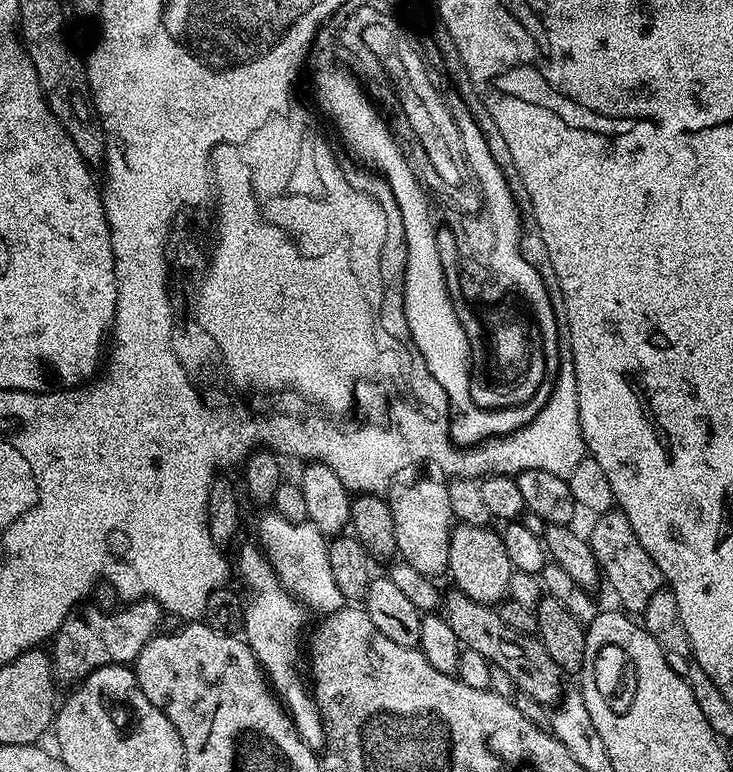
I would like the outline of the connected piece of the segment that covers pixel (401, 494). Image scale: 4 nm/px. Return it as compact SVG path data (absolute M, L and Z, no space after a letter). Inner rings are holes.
M416 480L413 484L399 484L397 483L386 496L390 514L394 514L394 534L399 559L424 576L436 578L439 572L447 573L448 551L454 527L447 483Z

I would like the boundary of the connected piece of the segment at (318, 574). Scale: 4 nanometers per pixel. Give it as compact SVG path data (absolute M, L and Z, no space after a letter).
M268 510L258 520L259 543L265 550L268 562L276 572L280 584L309 611L328 615L345 607L344 595L331 573L327 537L308 521L287 522L275 510Z

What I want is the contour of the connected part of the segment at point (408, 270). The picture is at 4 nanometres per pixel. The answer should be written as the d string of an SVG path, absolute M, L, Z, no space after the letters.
M332 22L325 23L312 39L312 47L306 57L306 76L312 79L312 88L316 91L316 104L332 119L338 135L344 144L360 160L379 172L388 183L394 198L398 202L398 210L402 214L404 227L404 313L406 326L410 330L411 347L422 354L426 362L426 370L434 374L438 386L446 390L448 399L448 415L446 423L452 443L470 448L473 444L481 444L484 434L484 416L493 412L488 406L476 405L472 401L470 381L470 353L468 351L469 333L466 324L459 320L460 316L452 305L447 292L446 274L438 258L437 222L432 221L432 208L424 201L424 192L400 149L400 144L388 133L388 124L376 113L374 105L368 101L360 84L348 72L343 72L344 64L340 61L340 52L336 49L336 28Z

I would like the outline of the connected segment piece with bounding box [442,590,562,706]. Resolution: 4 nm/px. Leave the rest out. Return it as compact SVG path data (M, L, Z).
M452 590L452 593L445 595L442 600L442 615L448 621L450 630L458 634L458 642L464 648L478 650L482 658L486 658L489 664L502 666L506 674L516 684L517 693L525 692L534 701L545 706L552 706L561 699L562 687L560 679L562 673L560 667L546 654L546 646L535 635L520 633L503 622L495 607L474 602L466 594L459 590Z

